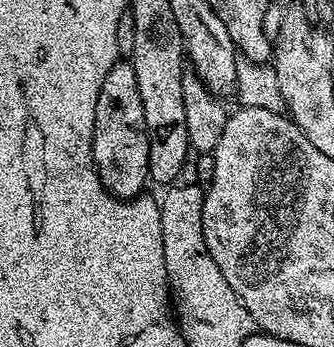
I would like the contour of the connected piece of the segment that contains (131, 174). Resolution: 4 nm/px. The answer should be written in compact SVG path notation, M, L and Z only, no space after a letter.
M119 59L114 62L108 75L104 75L104 83L100 83L100 95L96 95L96 123L92 139L94 168L98 170L103 189L110 196L119 199L133 199L145 190L142 188L148 185L150 175L149 146L150 140L146 137L146 124L144 123L144 103L140 103L140 87L136 87L136 71L129 60Z

